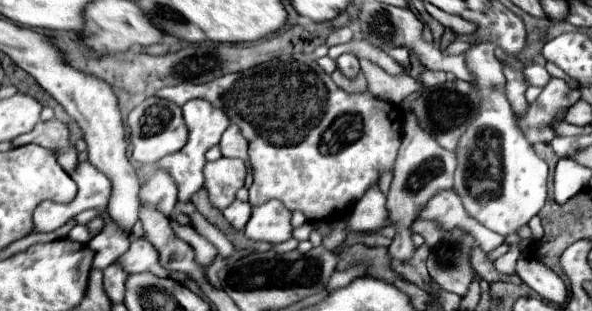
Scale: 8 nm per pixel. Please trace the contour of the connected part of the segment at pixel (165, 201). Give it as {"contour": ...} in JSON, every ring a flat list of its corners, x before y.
{"contour":[[156,171,152,179,146,181,140,189,140,201,152,203,164,215,170,215,176,205,176,181,168,171]]}

